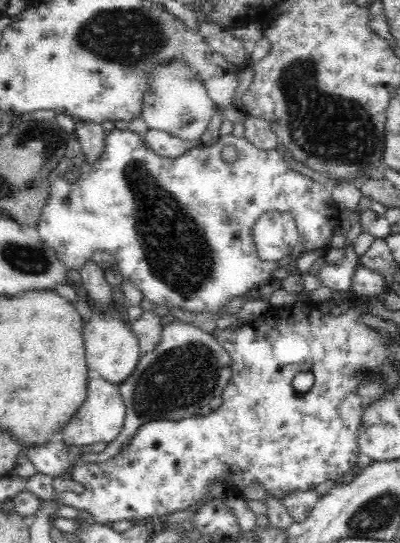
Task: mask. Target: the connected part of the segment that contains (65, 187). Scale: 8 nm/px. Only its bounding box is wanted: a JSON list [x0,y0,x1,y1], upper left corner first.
[36,130,340,317]

